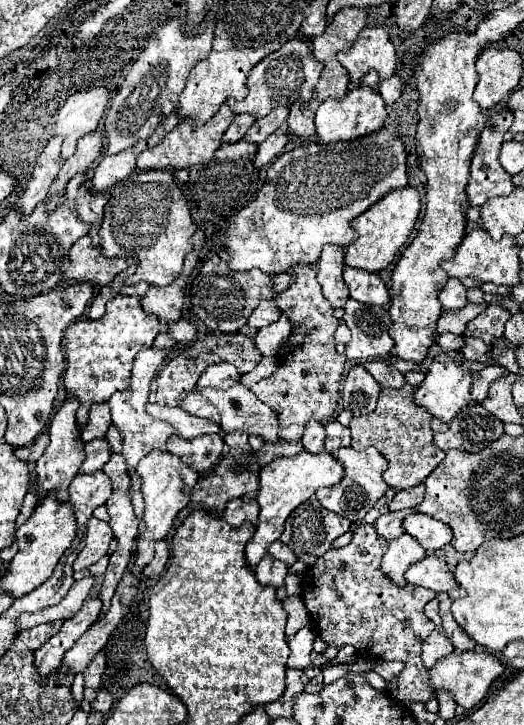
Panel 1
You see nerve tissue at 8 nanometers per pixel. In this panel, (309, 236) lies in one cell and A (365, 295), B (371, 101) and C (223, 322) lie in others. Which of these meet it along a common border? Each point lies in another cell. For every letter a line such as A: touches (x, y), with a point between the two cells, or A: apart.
A: apart
B: touches (351, 139)
C: touches (249, 269)

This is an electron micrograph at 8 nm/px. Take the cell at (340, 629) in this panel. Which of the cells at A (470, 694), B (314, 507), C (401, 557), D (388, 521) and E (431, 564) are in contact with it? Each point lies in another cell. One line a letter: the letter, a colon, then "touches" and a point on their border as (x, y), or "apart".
A: touches (430, 681)
B: touches (324, 552)
C: touches (386, 574)
D: touches (379, 534)
E: touches (423, 586)

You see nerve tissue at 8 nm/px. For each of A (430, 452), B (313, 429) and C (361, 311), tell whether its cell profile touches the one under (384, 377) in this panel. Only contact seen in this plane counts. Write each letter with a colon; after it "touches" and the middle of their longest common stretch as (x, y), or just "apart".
A: touches (393, 388)
B: apart
C: touches (376, 359)

